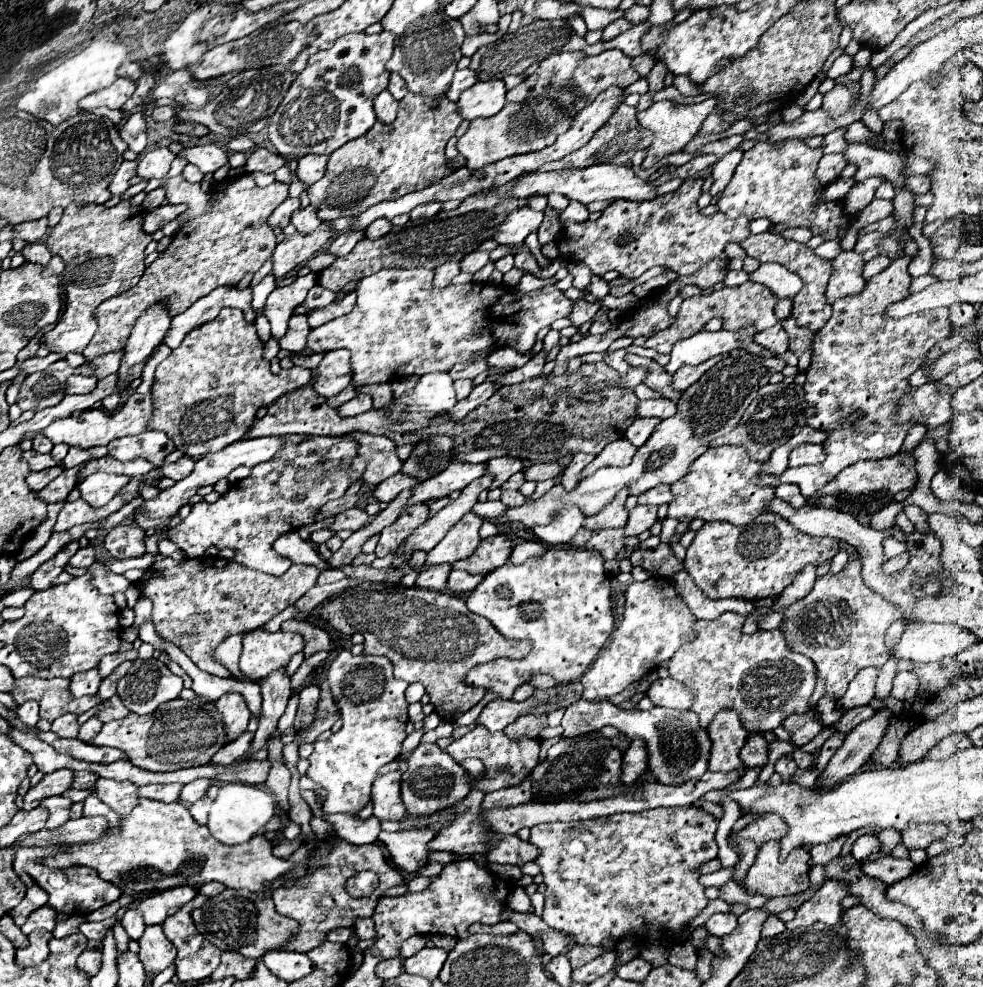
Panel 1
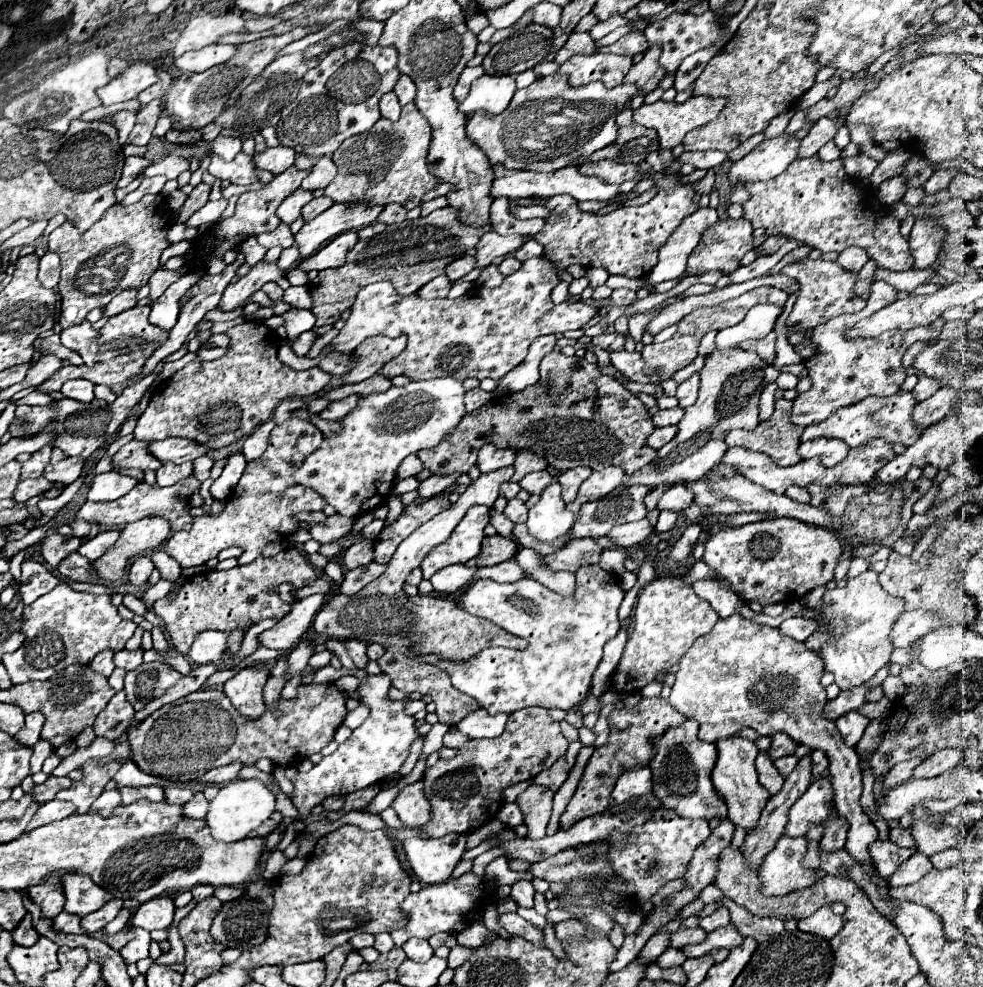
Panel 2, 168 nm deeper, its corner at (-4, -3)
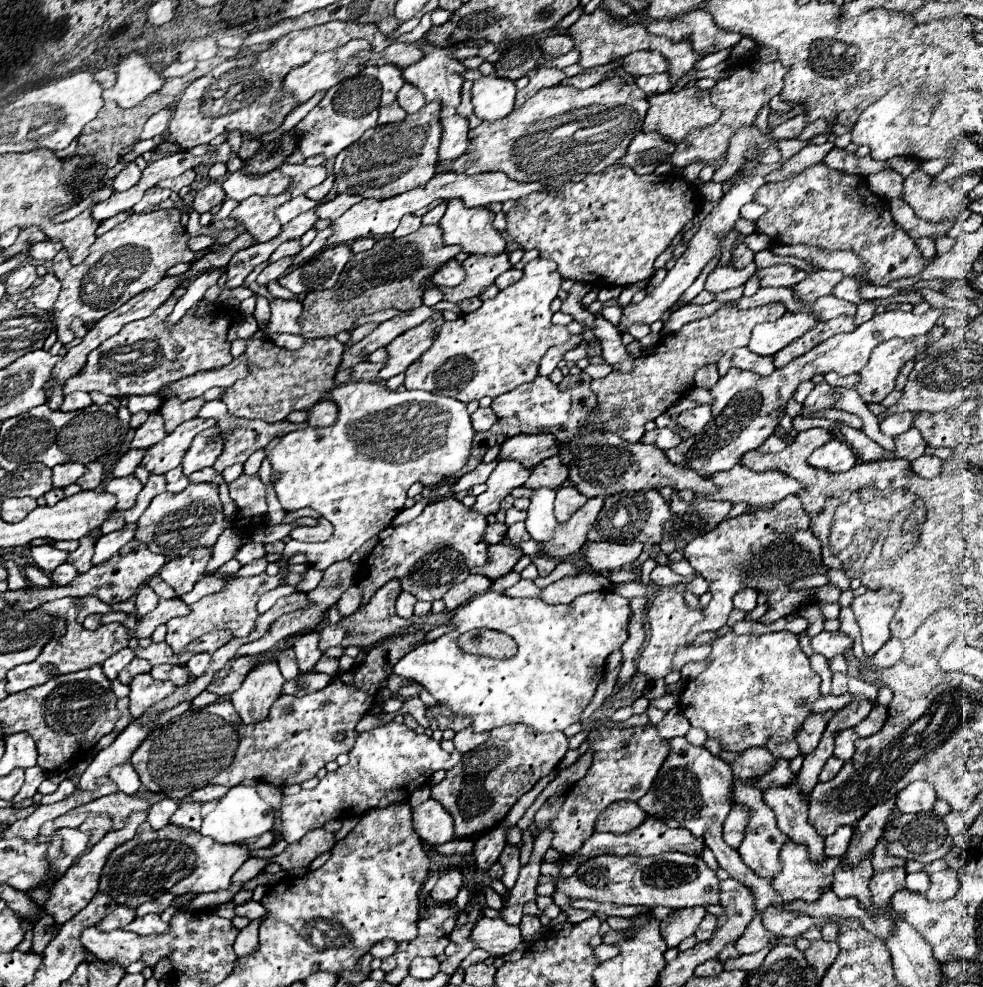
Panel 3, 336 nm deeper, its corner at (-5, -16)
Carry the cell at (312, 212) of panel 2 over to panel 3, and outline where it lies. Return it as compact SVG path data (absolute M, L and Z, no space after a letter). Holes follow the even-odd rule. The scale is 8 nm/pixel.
M340 194L340 196L336 196L334 200L330 200L328 204L320 204L320 206L316 208L316 216L318 216L320 220L336 220L336 218L340 218L340 216L342 216L352 204L356 204L356 202L360 202L358 196Z

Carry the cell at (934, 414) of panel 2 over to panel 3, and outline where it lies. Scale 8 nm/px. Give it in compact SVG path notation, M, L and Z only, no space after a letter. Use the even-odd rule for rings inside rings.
M910 428L908 432L896 436L894 442L896 442L896 454L894 456L896 458L904 458L908 462L916 460L926 450L926 442L924 442L922 434L918 432L918 428Z

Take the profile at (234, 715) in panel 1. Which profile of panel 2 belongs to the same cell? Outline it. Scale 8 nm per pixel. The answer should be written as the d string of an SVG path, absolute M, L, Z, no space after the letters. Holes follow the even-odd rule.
M243 667L225 683L223 689L241 715L257 719L267 709L263 701L263 687L267 679L267 667Z

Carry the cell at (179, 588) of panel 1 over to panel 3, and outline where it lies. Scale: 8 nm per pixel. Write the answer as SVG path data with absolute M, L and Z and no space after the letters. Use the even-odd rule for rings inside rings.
M278 572L276 576L268 576L258 574L252 578L232 578L228 582L226 588L222 588L220 592L214 592L210 596L204 596L202 600L194 602L190 606L190 614L182 616L182 618L172 618L166 626L168 626L168 634L166 634L166 642L170 644L170 648L174 650L174 654L180 654L182 650L186 650L186 646L190 642L194 642L196 638L200 638L202 634L208 634L212 630L228 630L232 632L232 638L246 638L254 628L256 628L256 618L260 616L256 610L256 602L258 598L268 592L274 590L276 586L284 584L284 574Z

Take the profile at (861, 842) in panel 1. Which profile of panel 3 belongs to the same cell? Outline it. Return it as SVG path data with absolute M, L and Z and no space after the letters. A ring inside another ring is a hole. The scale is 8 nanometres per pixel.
M890 868L878 870L872 876L872 896L876 896L876 904L890 904L894 892L904 888L906 870L904 868Z

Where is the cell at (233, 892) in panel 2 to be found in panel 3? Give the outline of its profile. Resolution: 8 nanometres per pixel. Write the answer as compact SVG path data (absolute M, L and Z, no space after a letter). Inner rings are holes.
M250 900L250 902L242 904L242 906L236 906L236 908L234 908L234 914L236 914L236 916L246 916L246 918L250 918L250 920L256 920L256 918L264 916L266 910L262 908L260 902Z

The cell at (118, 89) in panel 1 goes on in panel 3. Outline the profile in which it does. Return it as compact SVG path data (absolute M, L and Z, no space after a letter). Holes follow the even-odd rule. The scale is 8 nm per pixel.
M136 52L122 58L118 64L118 82L114 88L104 90L104 100L114 100L120 108L132 108L140 104L150 94L158 92L164 84L164 78L158 76L148 62Z

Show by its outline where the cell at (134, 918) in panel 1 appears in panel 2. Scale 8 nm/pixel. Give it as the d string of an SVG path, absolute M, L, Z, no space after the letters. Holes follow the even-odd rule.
M137 927L137 929L135 929L135 939L129 941L129 943L121 949L121 957L125 959L127 965L137 963L139 959L149 957L149 943L151 943L149 933Z

